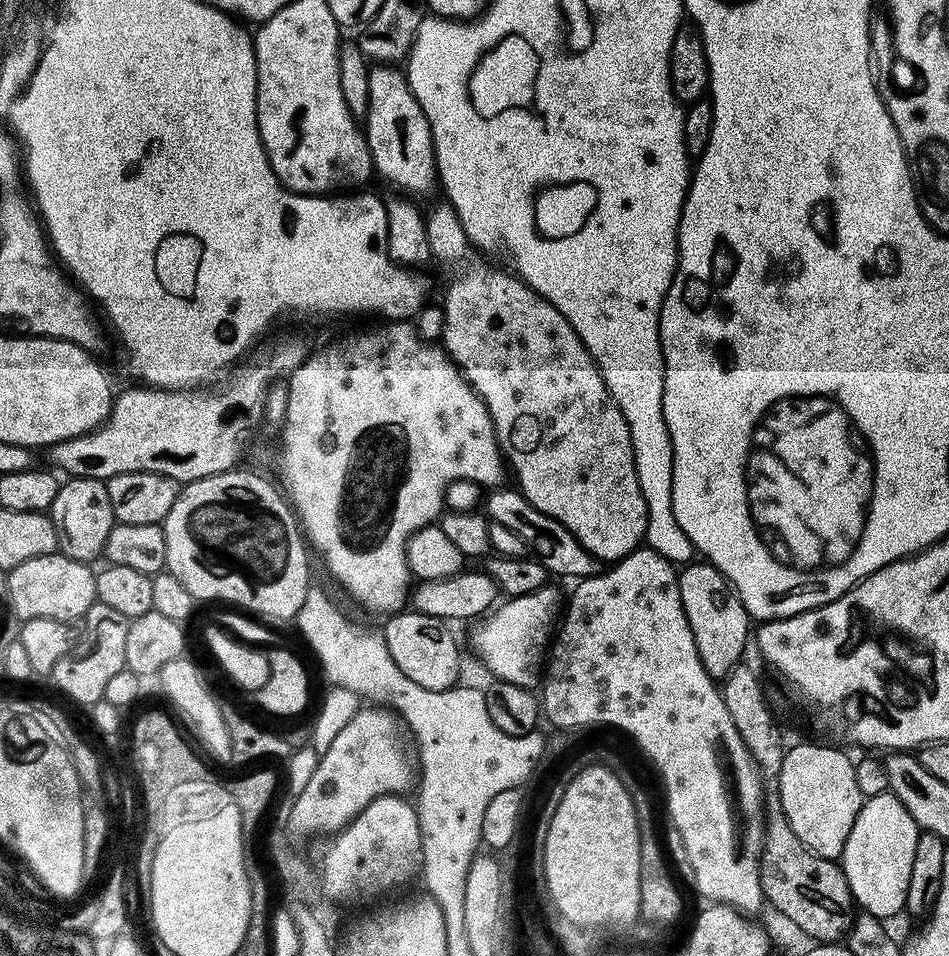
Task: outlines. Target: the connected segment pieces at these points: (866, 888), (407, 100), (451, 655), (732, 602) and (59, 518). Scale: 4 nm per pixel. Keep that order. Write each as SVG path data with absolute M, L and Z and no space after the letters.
M890 791L869 796L854 818L854 830L846 838L839 863L846 874L852 899L870 916L889 918L905 911L910 886L910 866L914 866L914 846L918 846L921 830L903 803Z
M372 66L370 74L370 106L362 122L362 131L372 155L377 177L393 184L401 193L419 198L437 183L436 151L432 145L430 122L408 85L407 75L396 66Z
M405 610L387 617L382 627L386 646L390 646L390 656L413 682L425 690L445 692L457 687L460 680L460 648L456 645L456 636L447 628L447 623L415 610Z
M689 563L679 573L680 597L686 610L686 622L690 622L694 634L694 646L698 646L698 658L702 658L702 666L712 679L720 682L745 659L744 647L750 644L750 617L732 589L732 583L714 565L696 563Z
M88 477L67 479L55 495L48 512L56 527L61 553L72 560L87 564L103 553L106 538L116 525L107 483Z

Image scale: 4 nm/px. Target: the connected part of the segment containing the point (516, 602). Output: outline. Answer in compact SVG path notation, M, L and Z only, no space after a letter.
M545 586L525 596L505 599L504 605L500 604L491 615L476 624L481 623L472 636L472 644L481 662L493 672L496 680L531 689L541 683L546 653L562 612L562 596L560 600L559 590L552 587Z

